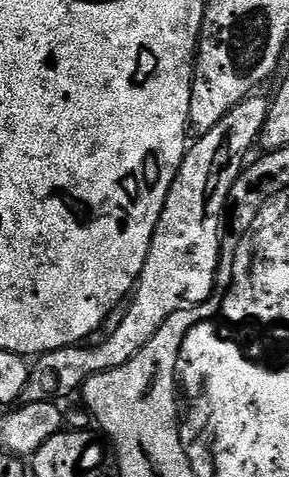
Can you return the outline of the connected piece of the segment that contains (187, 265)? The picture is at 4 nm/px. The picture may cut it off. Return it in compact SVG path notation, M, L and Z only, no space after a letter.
M254 93L239 101L209 131L204 132L197 140L192 140L186 150L183 161L177 170L175 181L167 193L167 201L163 201L163 213L159 213L159 221L155 225L155 233L151 237L151 245L147 249L145 264L141 270L141 278L135 284L135 290L128 300L129 308L120 328L111 336L104 336L101 344L74 345L60 347L54 351L47 351L32 360L27 377L27 389L23 389L20 397L22 404L47 403L56 400L56 395L69 395L72 391L80 392L88 379L104 371L119 369L119 365L127 365L155 333L175 313L188 307L199 305L211 297L213 287L217 283L217 266L221 263L221 236L223 234L223 220L227 215L229 194L239 178L247 160L249 150L261 138L261 130L269 116L270 96Z

